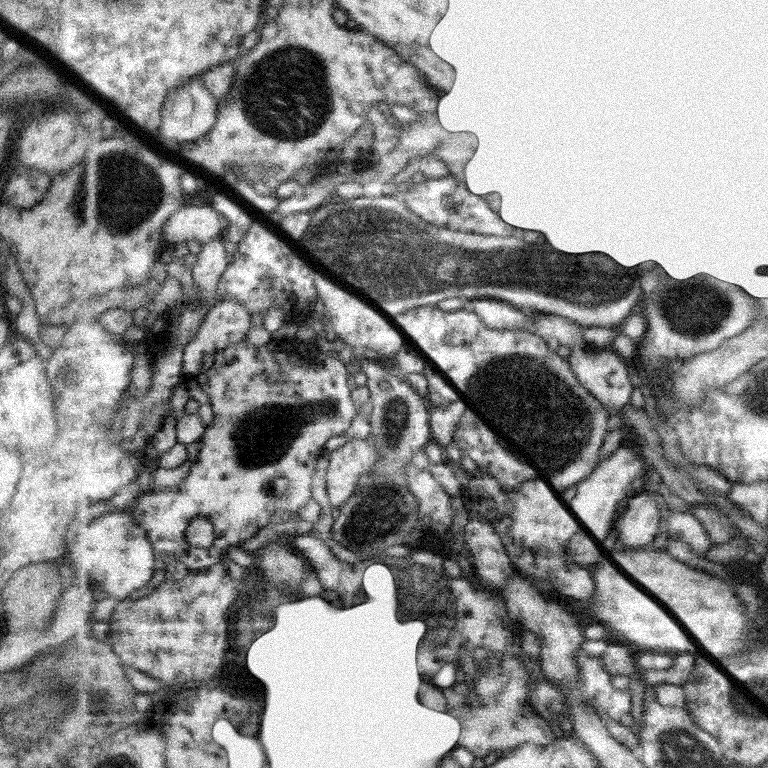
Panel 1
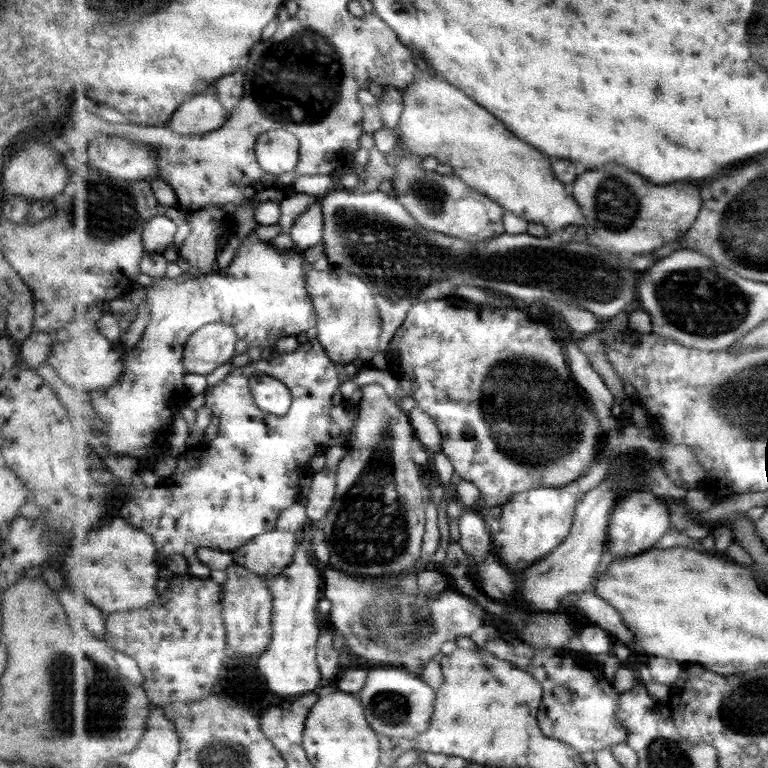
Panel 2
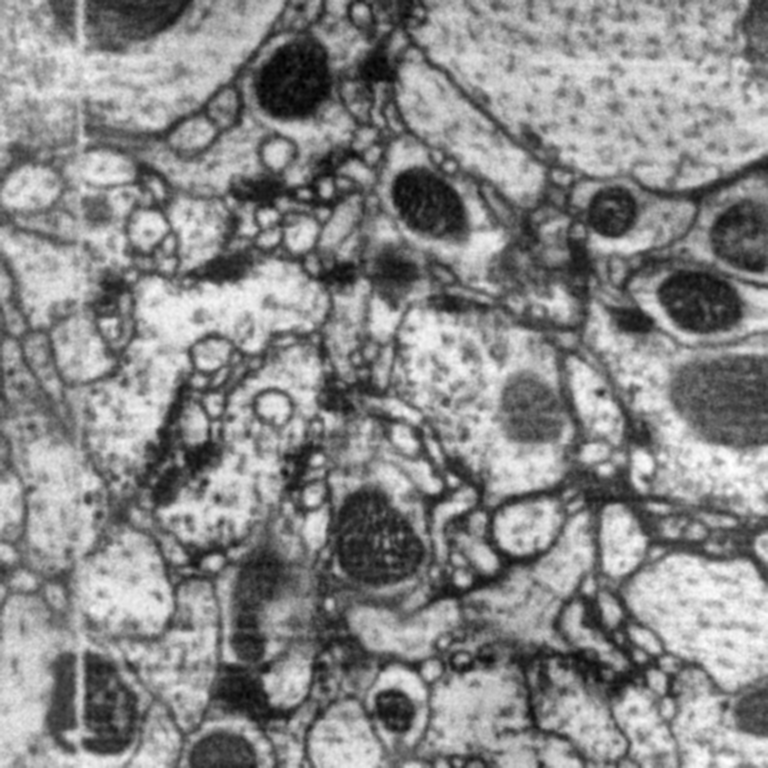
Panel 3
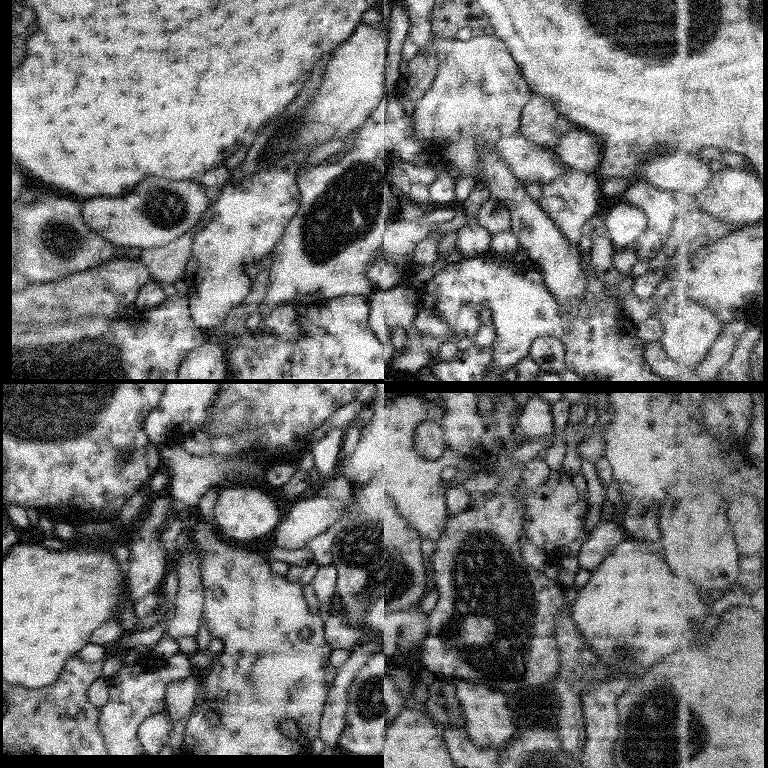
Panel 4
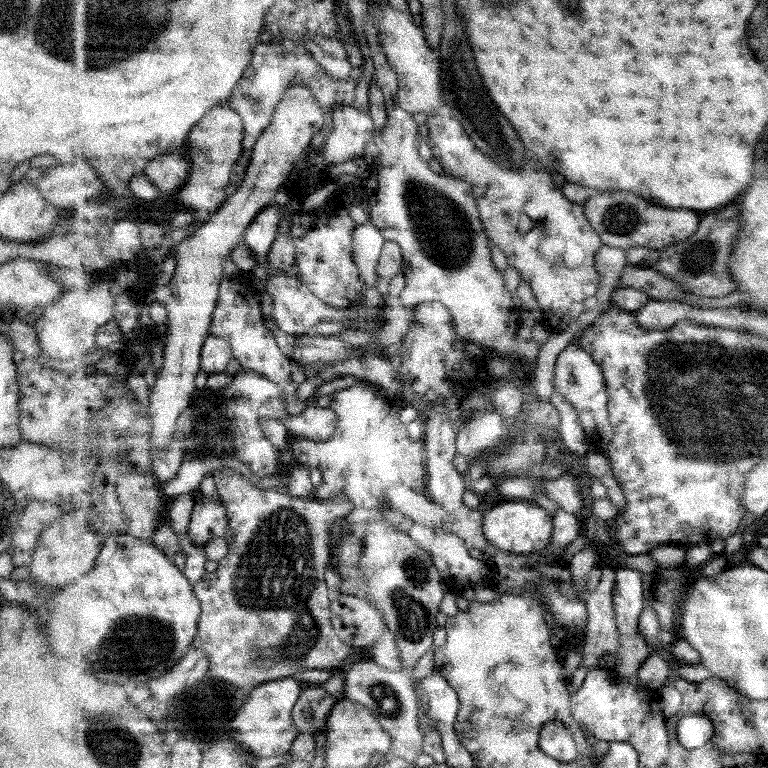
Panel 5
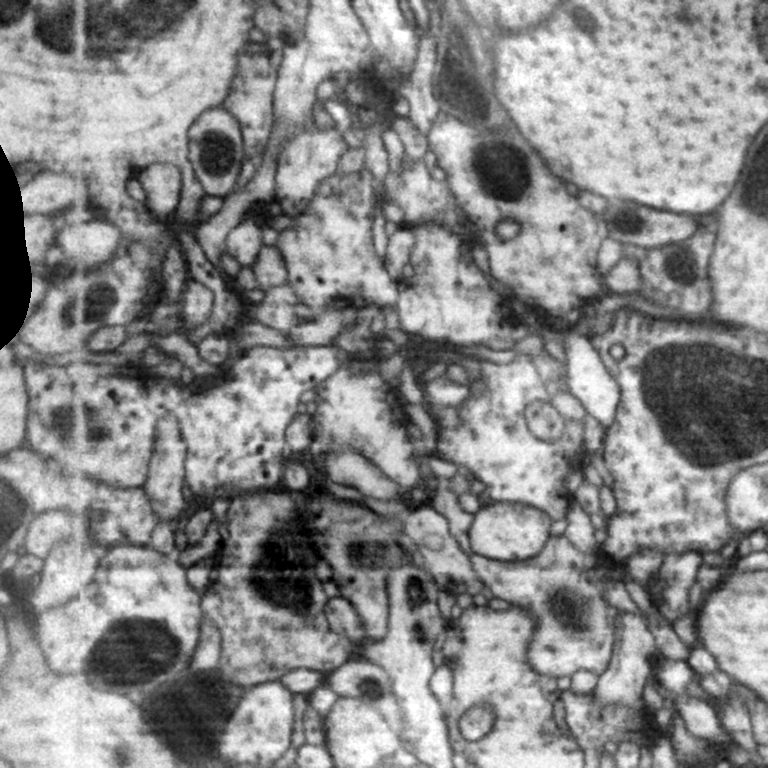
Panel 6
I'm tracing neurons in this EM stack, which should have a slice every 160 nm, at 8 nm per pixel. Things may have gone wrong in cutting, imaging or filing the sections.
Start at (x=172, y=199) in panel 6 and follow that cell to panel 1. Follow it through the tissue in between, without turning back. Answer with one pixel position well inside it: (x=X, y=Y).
(x=190, y=112)

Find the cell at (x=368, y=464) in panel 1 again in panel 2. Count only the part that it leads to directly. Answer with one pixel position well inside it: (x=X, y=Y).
(x=323, y=489)

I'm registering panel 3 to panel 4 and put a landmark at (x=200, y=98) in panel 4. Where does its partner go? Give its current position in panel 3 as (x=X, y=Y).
(x=578, y=103)

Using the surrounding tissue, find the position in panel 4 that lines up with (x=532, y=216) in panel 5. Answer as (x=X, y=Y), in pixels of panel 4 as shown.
(x=246, y=211)

